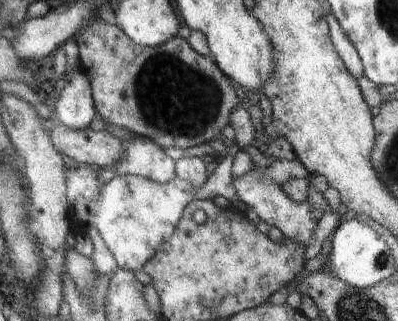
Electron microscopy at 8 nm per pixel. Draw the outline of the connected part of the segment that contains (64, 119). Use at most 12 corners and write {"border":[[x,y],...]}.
{"border":[[79,64],[66,80],[56,122],[83,131],[98,116]]}

